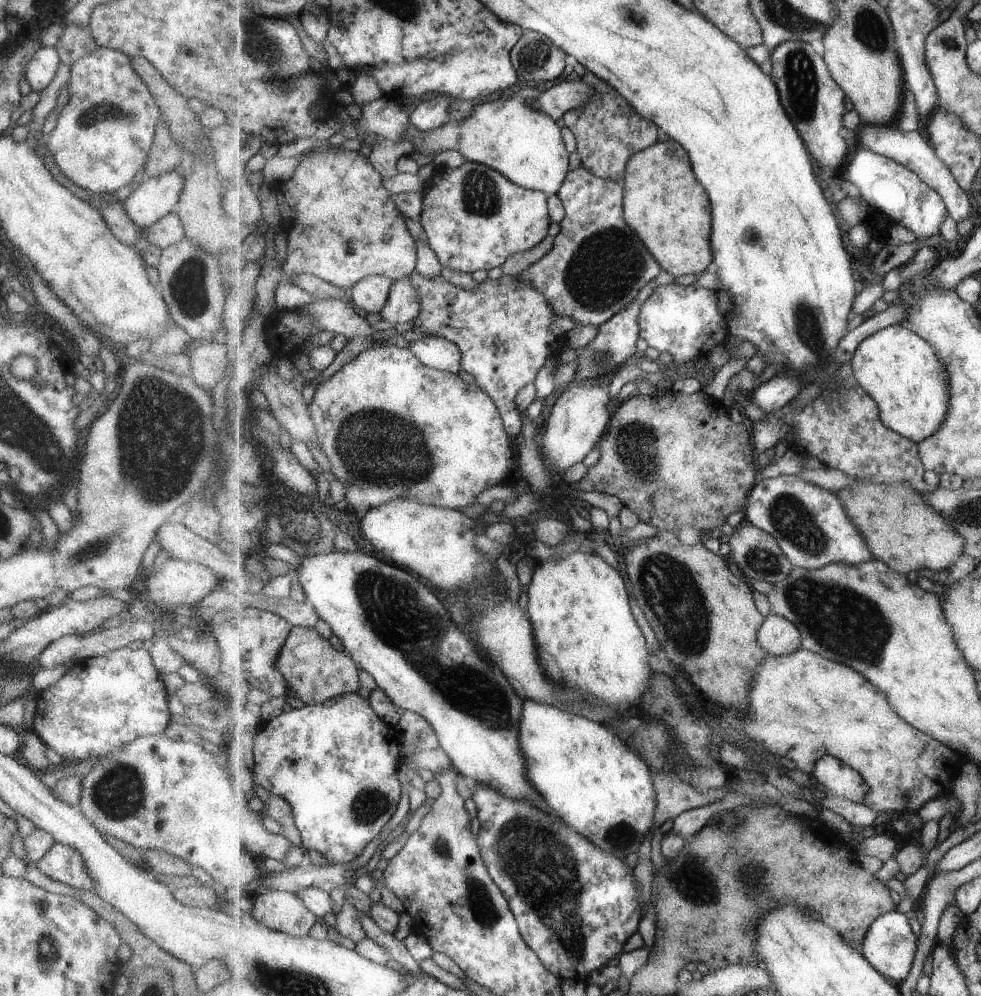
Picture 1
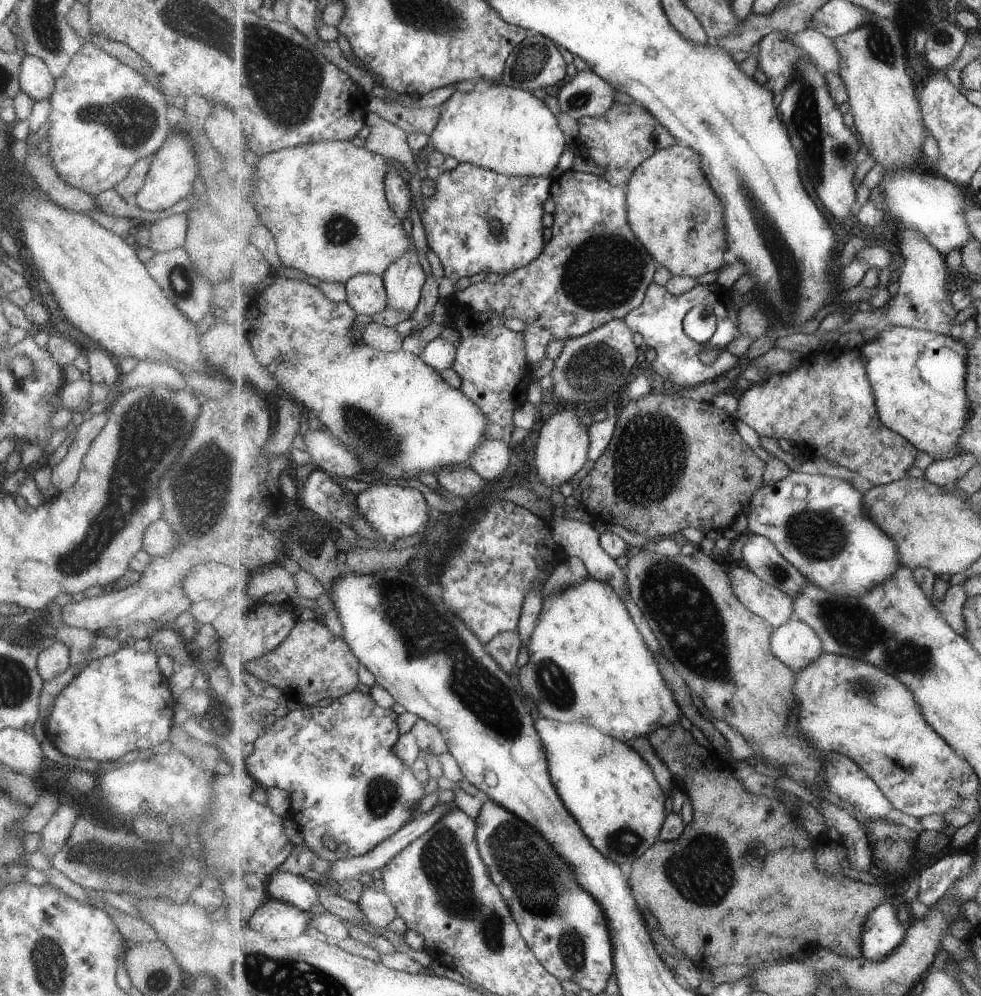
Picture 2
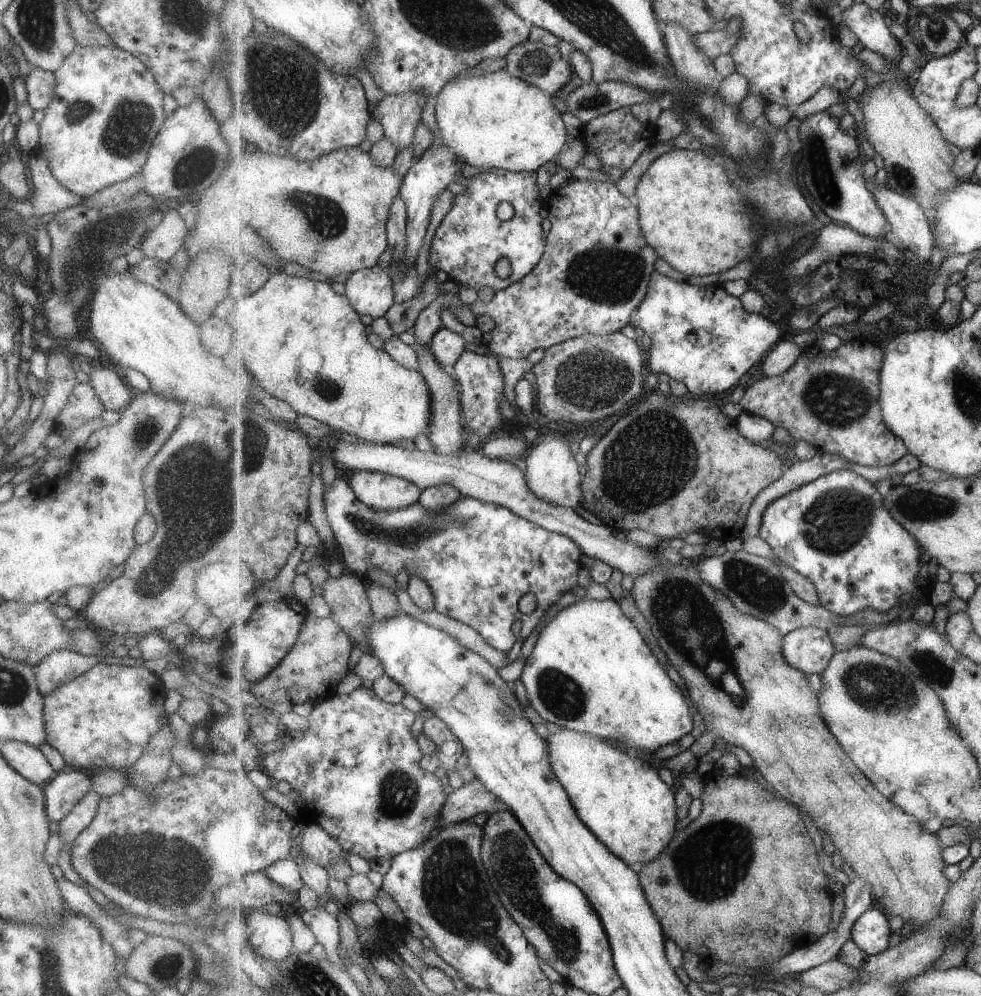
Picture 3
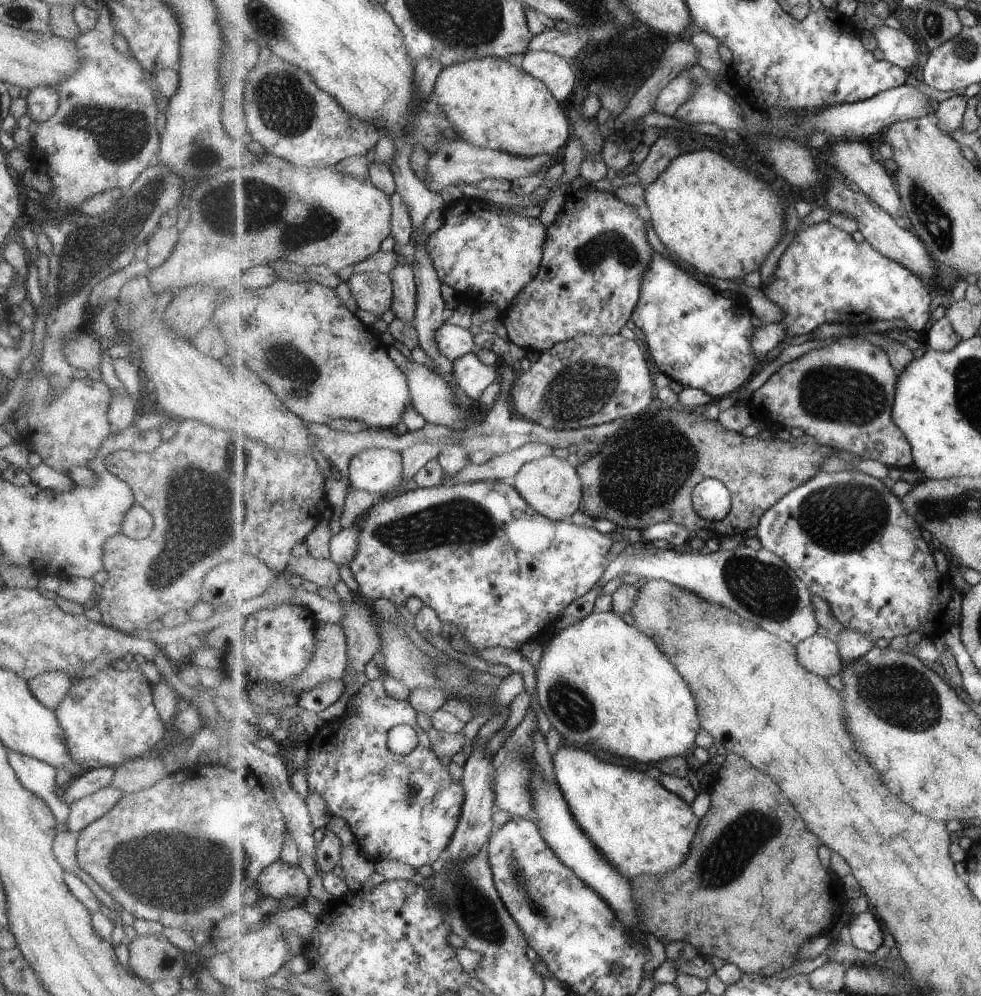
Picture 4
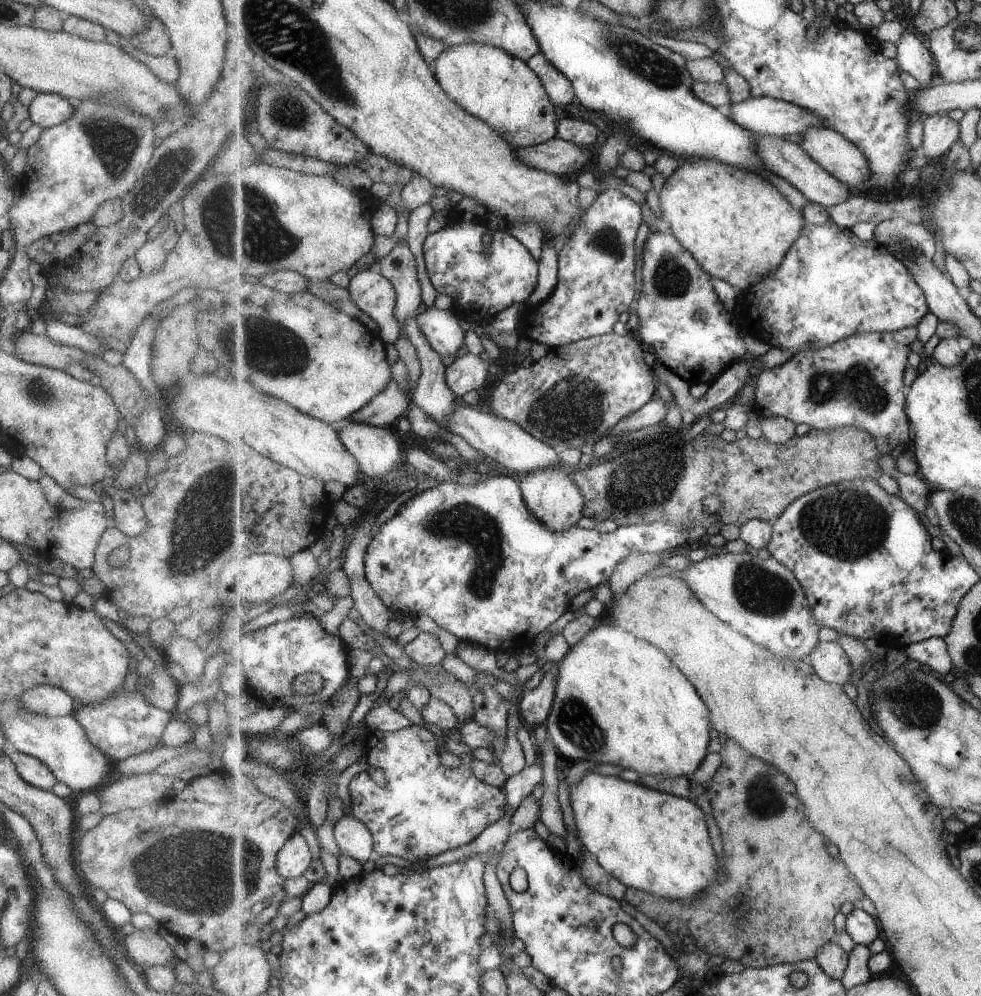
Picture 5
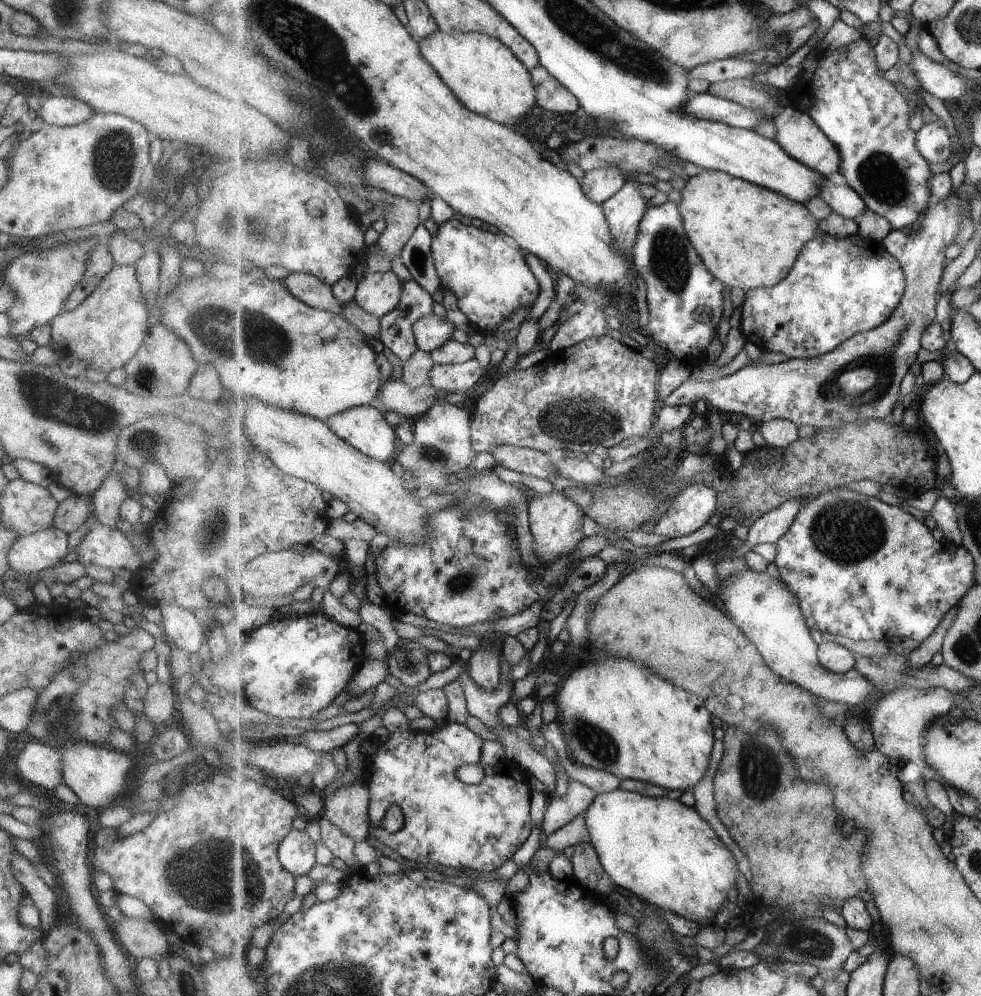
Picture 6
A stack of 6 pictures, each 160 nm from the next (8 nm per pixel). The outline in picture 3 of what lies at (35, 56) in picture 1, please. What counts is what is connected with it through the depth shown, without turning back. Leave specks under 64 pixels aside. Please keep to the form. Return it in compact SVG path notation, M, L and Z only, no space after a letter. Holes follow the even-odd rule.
M31 65L26 75L25 92L27 105L31 110L43 111L53 99L54 77L52 70L46 67Z

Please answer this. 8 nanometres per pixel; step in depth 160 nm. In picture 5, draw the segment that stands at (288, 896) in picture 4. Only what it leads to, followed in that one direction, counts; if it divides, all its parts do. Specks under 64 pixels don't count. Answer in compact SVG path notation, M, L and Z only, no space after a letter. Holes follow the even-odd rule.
M299 833L294 834L278 852L277 868L286 879L297 878L307 872L313 862L313 850Z

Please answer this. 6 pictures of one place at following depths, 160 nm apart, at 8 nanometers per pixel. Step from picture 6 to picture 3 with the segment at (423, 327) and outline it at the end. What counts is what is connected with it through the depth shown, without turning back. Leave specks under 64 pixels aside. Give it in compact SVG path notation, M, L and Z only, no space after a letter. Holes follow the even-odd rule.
M441 328L431 340L431 351L437 361L445 368L453 369L459 358L465 353L465 340L461 334Z

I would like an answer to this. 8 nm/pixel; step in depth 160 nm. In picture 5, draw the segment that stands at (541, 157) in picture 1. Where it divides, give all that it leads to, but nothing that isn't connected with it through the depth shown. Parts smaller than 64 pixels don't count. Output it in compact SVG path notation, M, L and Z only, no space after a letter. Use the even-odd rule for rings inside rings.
M462 43L449 47L432 65L435 77L452 100L519 148L537 147L558 137L555 106L527 61L494 45Z

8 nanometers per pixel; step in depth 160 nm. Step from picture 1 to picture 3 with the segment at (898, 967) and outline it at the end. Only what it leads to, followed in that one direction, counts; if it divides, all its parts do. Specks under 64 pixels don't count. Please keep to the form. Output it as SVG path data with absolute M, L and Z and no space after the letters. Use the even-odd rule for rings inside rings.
M871 908L861 916L852 929L852 940L866 954L882 954L889 949L889 928L890 917L885 916L881 910Z

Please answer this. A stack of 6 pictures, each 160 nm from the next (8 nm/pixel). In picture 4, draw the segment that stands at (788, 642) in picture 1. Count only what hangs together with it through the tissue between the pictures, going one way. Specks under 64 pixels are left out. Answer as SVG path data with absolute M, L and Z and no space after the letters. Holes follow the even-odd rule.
M815 634L795 646L797 660L811 673L829 678L840 674L843 670L842 656L839 654L838 645L830 637L823 638Z

